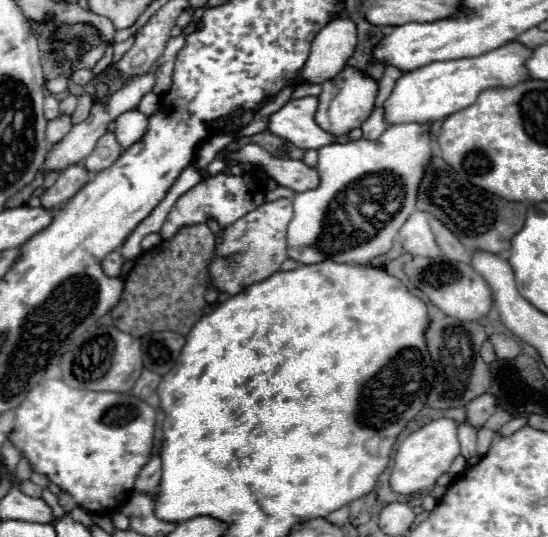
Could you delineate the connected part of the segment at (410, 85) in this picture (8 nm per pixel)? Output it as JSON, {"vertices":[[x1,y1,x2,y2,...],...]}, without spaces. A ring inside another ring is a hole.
{"vertices":[[509,42,503,48,485,52,475,58,459,58,447,62,431,62,423,68,403,72,395,82,391,96,383,104,383,118,387,124,431,124,437,120,445,120,447,116,471,106,483,88,497,88,511,84,519,84,519,80,527,80,527,72,523,72,523,56,531,52,519,42]]}

